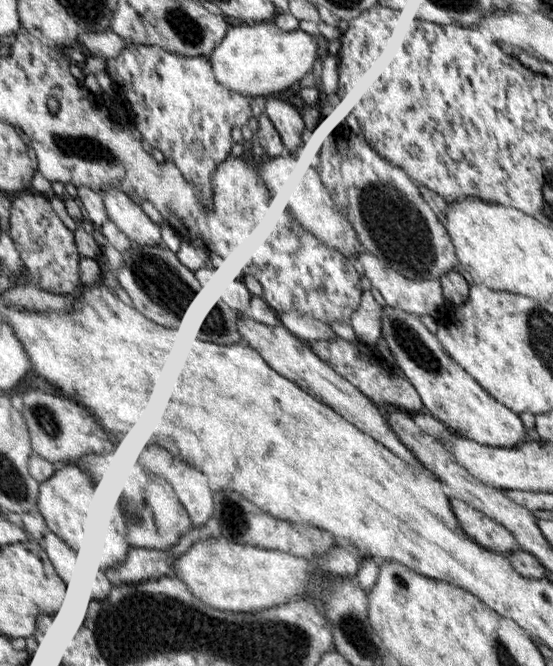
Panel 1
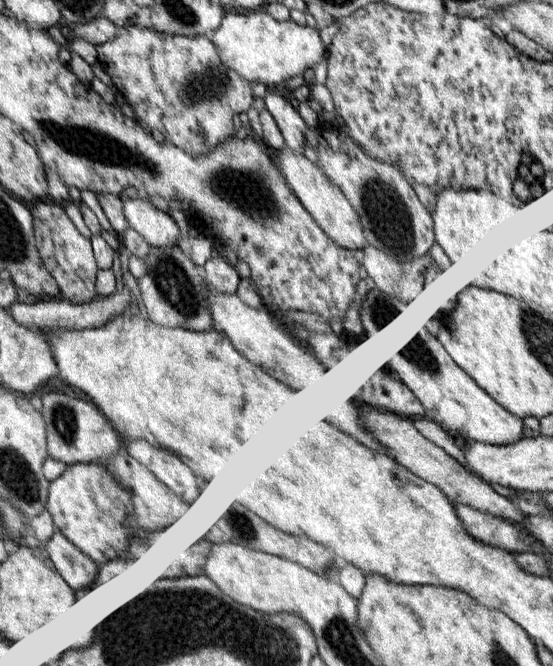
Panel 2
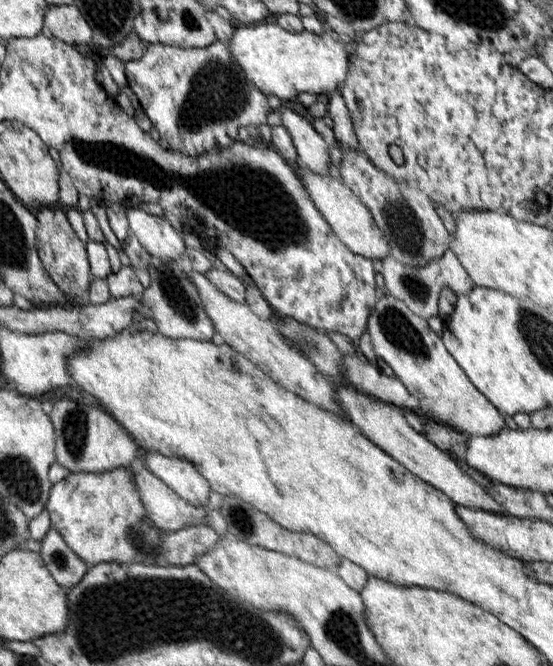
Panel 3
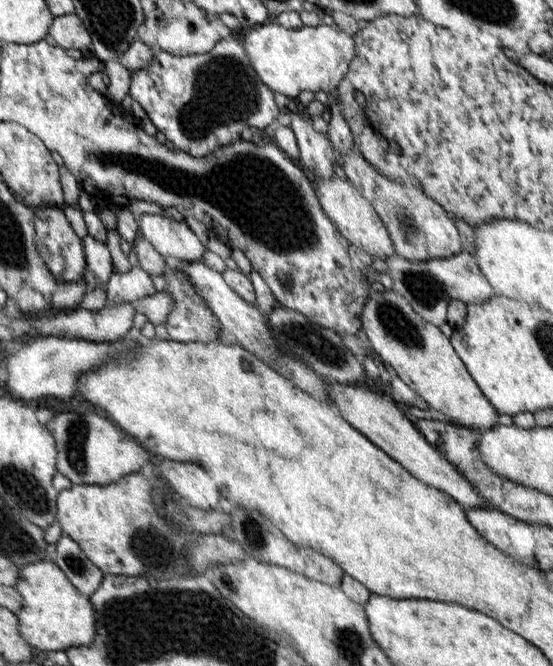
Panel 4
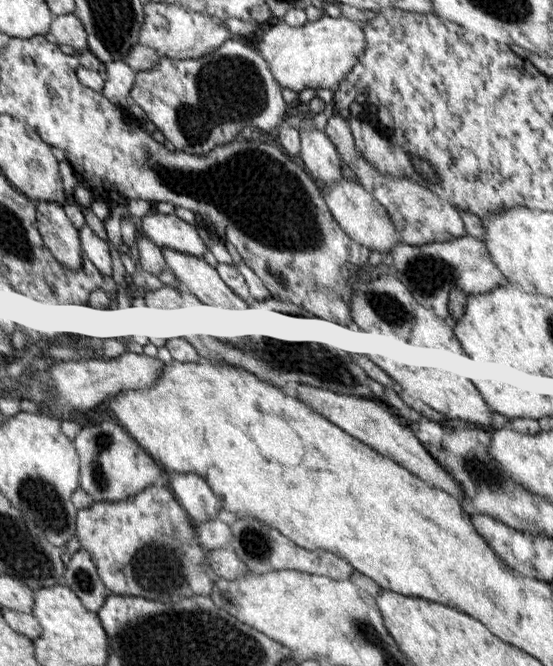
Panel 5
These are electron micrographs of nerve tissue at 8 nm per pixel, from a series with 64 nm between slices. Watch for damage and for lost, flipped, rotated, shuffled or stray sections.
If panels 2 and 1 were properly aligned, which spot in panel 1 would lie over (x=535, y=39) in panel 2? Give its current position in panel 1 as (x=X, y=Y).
(x=542, y=58)

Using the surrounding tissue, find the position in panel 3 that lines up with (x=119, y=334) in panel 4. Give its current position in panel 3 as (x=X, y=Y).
(x=120, y=334)

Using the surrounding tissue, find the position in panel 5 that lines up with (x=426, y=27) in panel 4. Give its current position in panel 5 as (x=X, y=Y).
(x=431, y=18)

